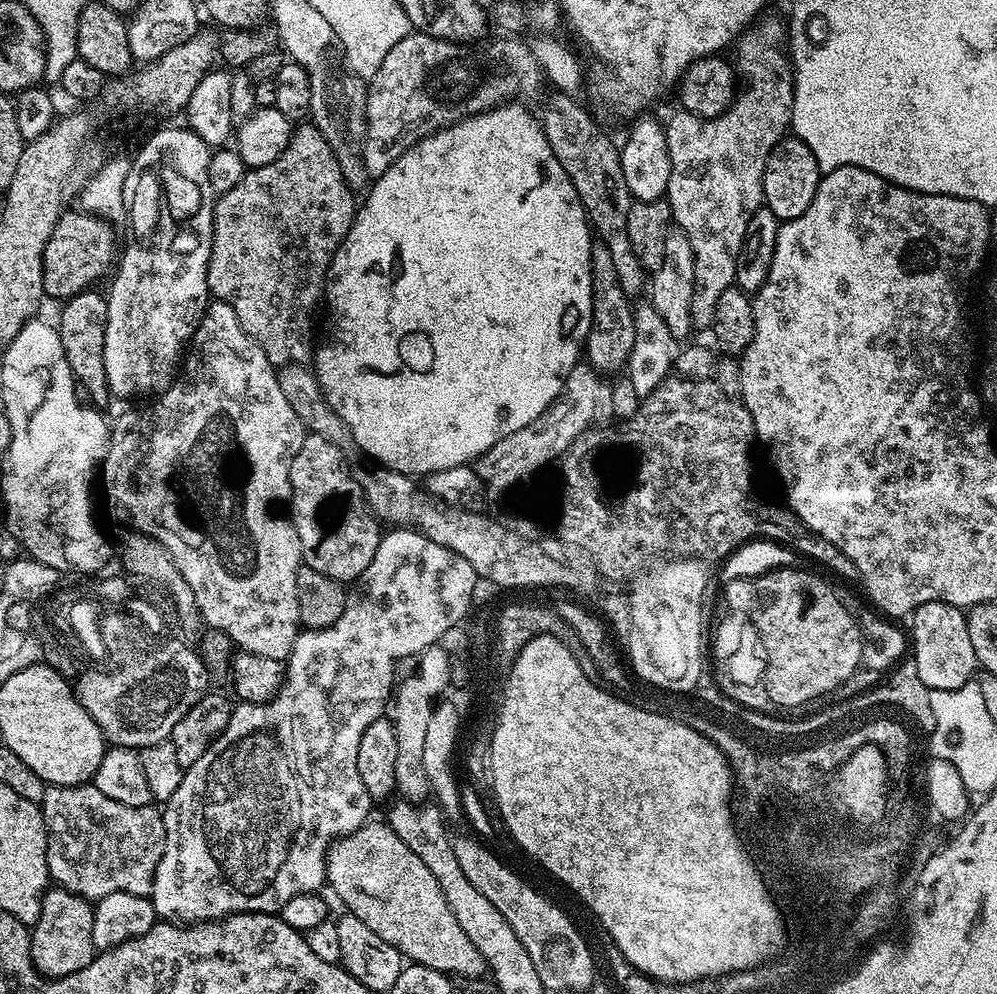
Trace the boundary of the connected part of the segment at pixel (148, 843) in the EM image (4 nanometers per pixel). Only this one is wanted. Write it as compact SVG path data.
M89 782L65 788L45 787L42 811L48 831L46 862L53 885L78 894L89 902L97 902L106 898L106 894L119 892L151 897L154 874L158 870L158 862L162 862L166 846L166 826L159 807L152 804L133 808L122 806L122 802L106 798L102 790L98 790L95 784Z

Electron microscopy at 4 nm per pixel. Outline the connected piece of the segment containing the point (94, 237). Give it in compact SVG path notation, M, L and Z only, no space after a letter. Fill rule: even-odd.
M65 211L54 228L54 234L50 234L50 242L46 242L42 266L45 297L53 296L57 302L63 302L70 296L77 296L79 292L89 291L99 285L96 283L113 271L118 258L114 230L111 223L93 215L91 211Z

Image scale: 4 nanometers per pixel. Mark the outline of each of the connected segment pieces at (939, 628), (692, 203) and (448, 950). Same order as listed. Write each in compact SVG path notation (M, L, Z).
M935 600L918 606L911 613L911 620L910 656L916 661L918 678L922 678L924 685L930 690L954 690L969 683L978 665L974 646L970 646L967 615L961 609Z
M768 16L765 20L757 19L751 26L744 28L740 32L738 39L735 41L736 60L734 59L734 68L738 73L739 79L742 81L742 87L735 93L731 106L725 110L721 116L696 116L692 112L676 110L669 120L666 120L664 133L666 134L666 142L668 143L668 153L670 154L670 182L666 193L667 202L672 210L672 219L675 227L686 234L686 238L690 238L690 246L694 250L694 294L690 298L690 318L692 319L693 329L704 330L711 329L714 322L714 306L718 306L718 297L722 294L724 288L730 288L736 282L736 259L740 253L740 247L744 241L746 234L746 226L750 222L750 218L764 204L764 167L768 161L768 156L772 153L772 148L778 141L785 139L786 133L789 131L792 123L792 103L794 102L794 82L792 81L792 61L789 53L780 49L780 43L786 40L786 24L782 19L775 20L774 17Z
M366 822L349 836L341 836L329 848L327 887L336 891L337 898L348 907L345 909L351 915L362 918L362 922L382 938L382 942L390 942L390 946L397 948L405 961L443 972L449 978L485 975L482 954L474 950L474 942L470 942L462 926L458 926L458 918L454 918L454 910L450 910L446 894L442 894L442 886L438 886L434 874L430 874L430 869L420 861L418 854L414 854L398 834L394 834L387 822L372 823Z

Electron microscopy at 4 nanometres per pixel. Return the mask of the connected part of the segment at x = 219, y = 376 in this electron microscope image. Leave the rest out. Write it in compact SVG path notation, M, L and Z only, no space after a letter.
M213 299L209 303L204 317L200 320L200 324L196 327L196 333L192 336L190 341L190 351L185 355L182 361L182 371L177 375L176 379L172 381L170 387L165 392L160 393L159 396L155 397L145 408L132 408L129 412L124 412L120 417L117 418L116 424L111 425L110 435L108 437L108 454L102 461L102 476L104 472L104 492L108 495L108 504L112 507L112 512L120 520L129 520L133 524L137 533L145 536L152 536L158 542L162 542L162 546L166 546L166 550L170 554L170 558L174 558L174 566L178 566L178 570L182 574L182 578L186 578L186 582L190 582L190 590L194 590L194 598L198 602L198 608L200 610L201 621L209 629L220 632L222 635L228 637L229 641L239 651L249 652L250 654L258 654L259 656L265 656L266 658L274 658L281 662L287 661L288 655L292 652L292 647L296 641L298 633L301 631L300 627L300 615L298 614L298 590L296 589L296 571L302 567L302 557L300 554L300 543L298 542L298 534L296 528L293 526L291 519L286 518L286 508L280 503L287 501L292 494L292 487L290 486L290 466L292 465L292 459L298 454L298 450L302 450L302 442L306 435L306 429L304 423L298 418L298 414L294 414L294 406L290 406L290 402L286 402L286 394L282 394L282 386L278 379L277 369L271 364L266 358L266 354L262 350L262 346L258 346L258 342L254 342L254 338L250 338L250 334L246 334L246 330L242 330L242 322L238 318L238 314L234 314L234 310L230 310L230 306L226 302L222 302L218 299Z

